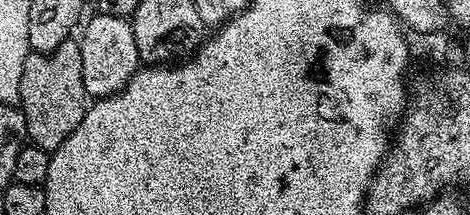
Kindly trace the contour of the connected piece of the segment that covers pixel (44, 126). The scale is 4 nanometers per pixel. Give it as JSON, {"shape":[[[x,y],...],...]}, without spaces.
{"shape":[[[71,38],[60,42],[51,52],[33,50],[24,58],[24,70],[20,78],[17,103],[26,119],[29,143],[53,153],[80,126],[88,107],[82,75],[84,62],[80,62],[80,43]]]}

